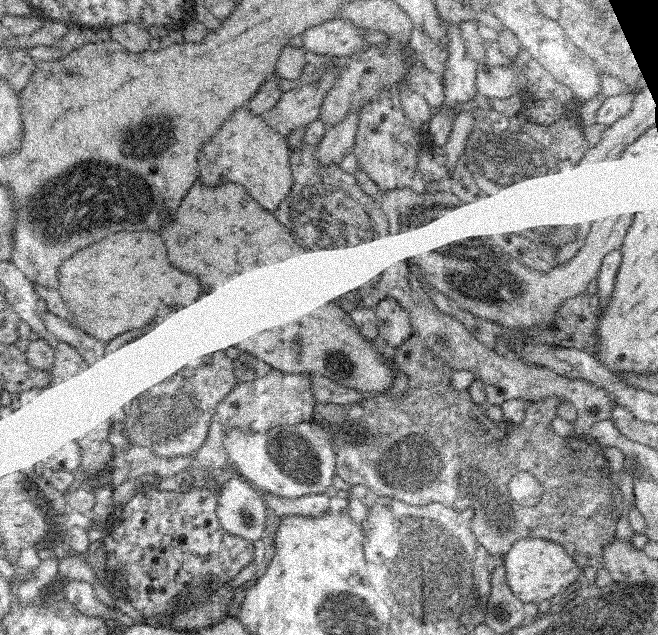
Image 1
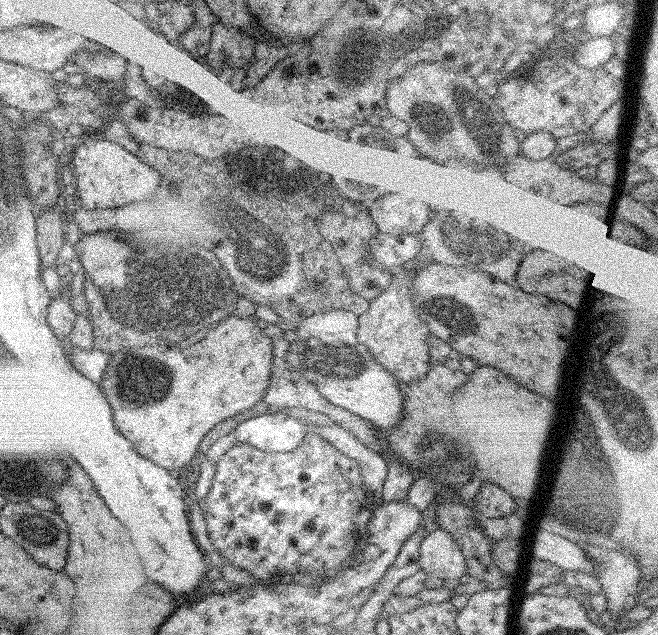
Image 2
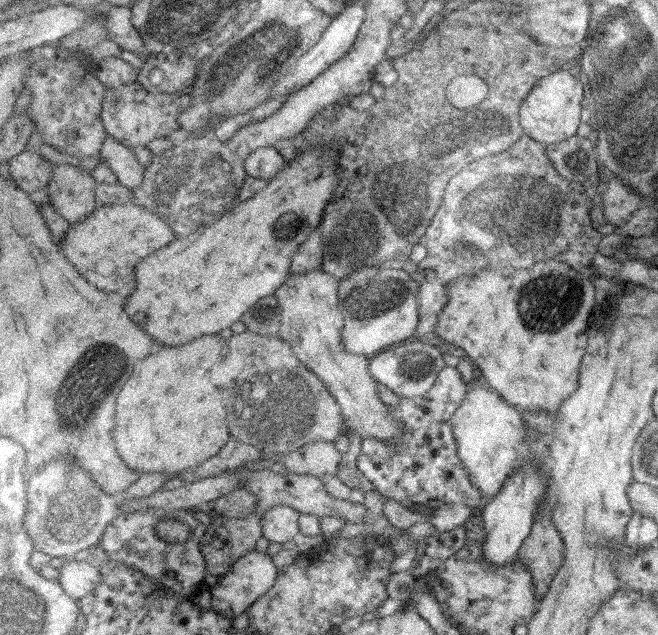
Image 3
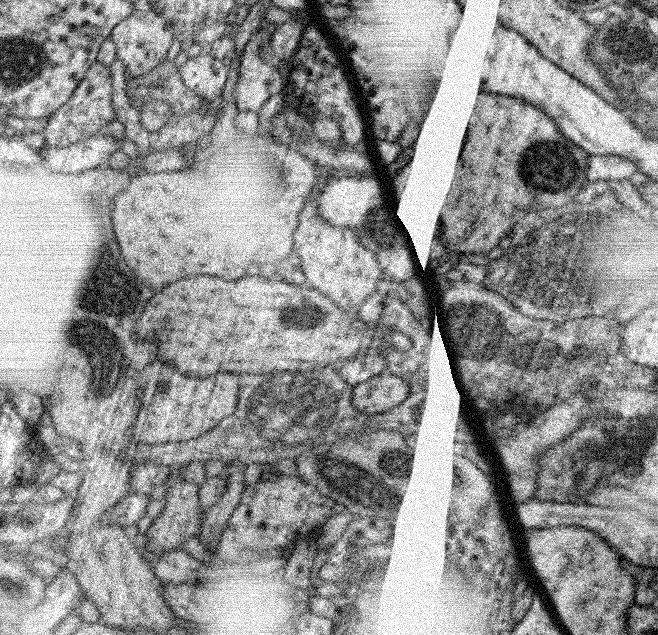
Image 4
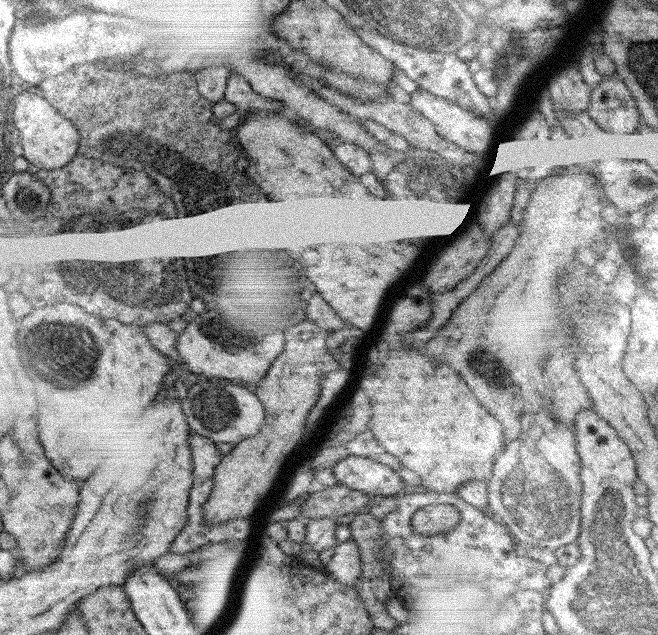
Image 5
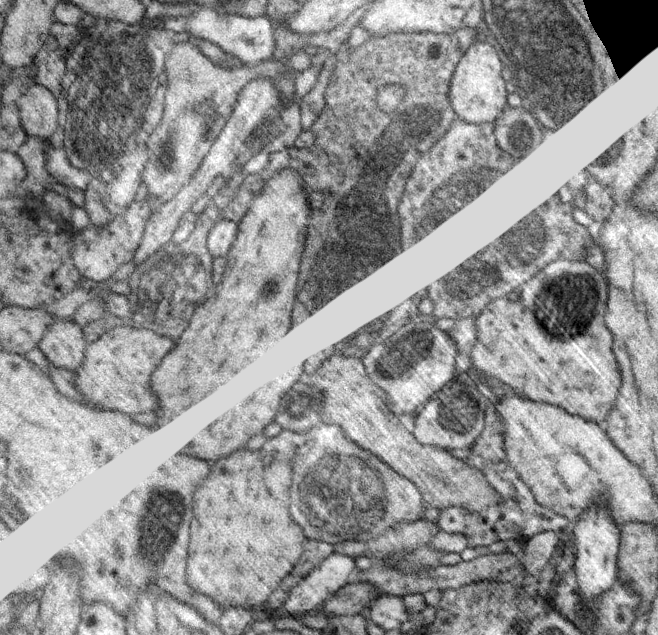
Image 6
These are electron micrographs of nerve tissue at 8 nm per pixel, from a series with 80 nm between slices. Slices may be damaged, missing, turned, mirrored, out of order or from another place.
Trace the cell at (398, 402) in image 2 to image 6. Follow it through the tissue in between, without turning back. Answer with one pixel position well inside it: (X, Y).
(412, 366)

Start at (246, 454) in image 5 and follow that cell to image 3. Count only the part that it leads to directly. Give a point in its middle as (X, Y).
(311, 322)

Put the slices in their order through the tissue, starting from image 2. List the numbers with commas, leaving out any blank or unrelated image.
2, 4, 1, 3, 6, 5

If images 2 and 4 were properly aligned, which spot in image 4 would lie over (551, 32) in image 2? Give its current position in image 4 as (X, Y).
(308, 583)

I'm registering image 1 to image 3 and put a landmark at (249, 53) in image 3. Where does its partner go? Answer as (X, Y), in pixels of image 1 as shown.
(489, 267)

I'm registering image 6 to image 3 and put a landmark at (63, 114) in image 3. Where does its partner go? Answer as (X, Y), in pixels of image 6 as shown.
(30, 268)

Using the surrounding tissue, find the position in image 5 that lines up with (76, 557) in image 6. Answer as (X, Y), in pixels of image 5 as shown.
(586, 368)

